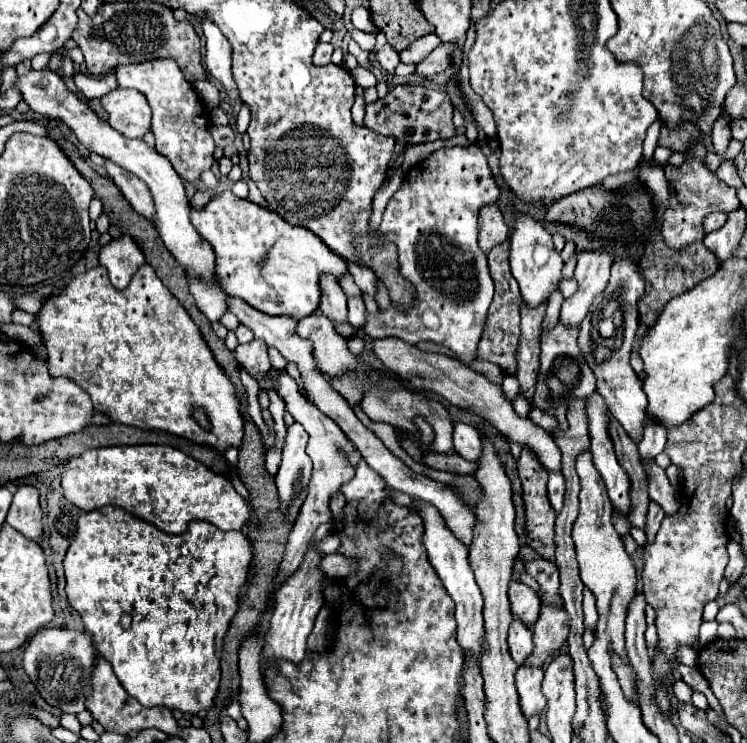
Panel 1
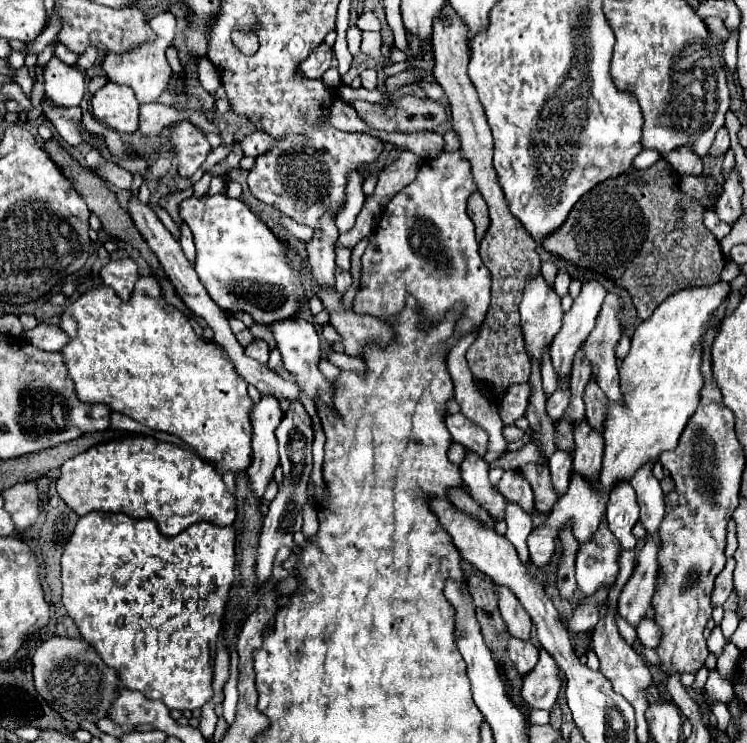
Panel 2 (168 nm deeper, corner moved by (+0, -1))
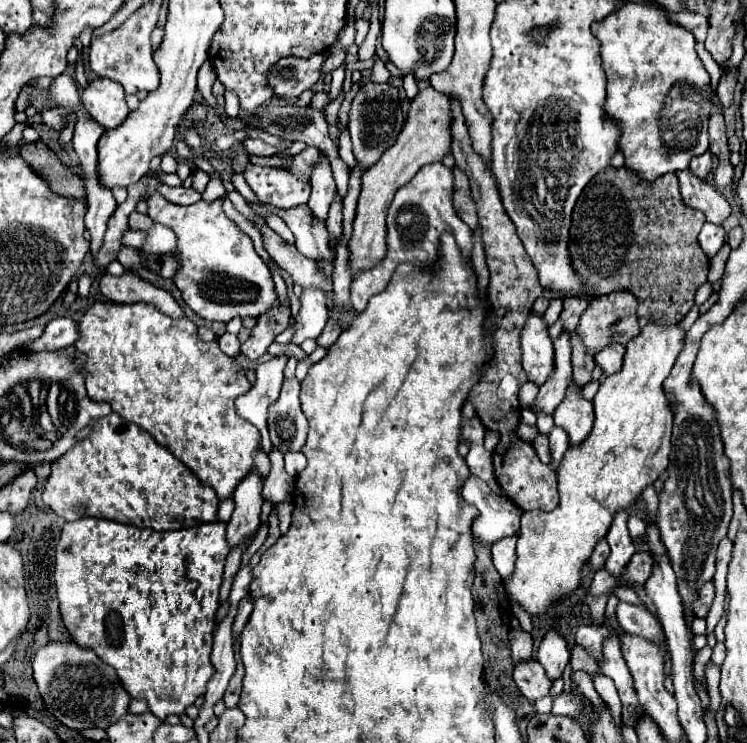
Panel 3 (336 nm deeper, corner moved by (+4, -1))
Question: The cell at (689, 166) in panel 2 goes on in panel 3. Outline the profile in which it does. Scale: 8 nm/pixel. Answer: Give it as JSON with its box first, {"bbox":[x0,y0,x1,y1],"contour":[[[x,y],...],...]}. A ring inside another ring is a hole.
{"bbox":[676,169,730,223],"contour":[[[682,169],[676,173],[680,181],[680,193],[686,205],[702,211],[706,221],[722,223],[730,215],[730,205],[722,193],[718,193],[710,183],[702,181],[690,169]]]}

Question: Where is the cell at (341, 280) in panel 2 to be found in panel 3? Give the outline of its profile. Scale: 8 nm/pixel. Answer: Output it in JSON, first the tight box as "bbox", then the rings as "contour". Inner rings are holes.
{"bbox":[266,205,334,263],"contour":[[[272,205],[266,207],[268,211],[274,211],[276,215],[280,215],[286,225],[290,227],[290,231],[296,237],[296,249],[306,255],[308,259],[314,261],[328,261],[334,263],[334,253],[328,245],[328,231],[326,225],[314,225],[314,217],[310,217],[310,211],[306,209],[306,205],[298,205],[294,209],[276,209]]]}

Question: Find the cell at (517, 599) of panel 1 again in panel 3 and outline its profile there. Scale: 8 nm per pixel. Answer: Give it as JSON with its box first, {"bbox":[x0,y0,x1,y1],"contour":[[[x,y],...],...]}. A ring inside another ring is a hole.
{"bbox":[508,627,532,663],"contour":[[[512,627],[508,633],[508,639],[510,639],[510,649],[512,649],[512,659],[516,663],[532,657],[532,637],[528,631],[520,627]]]}

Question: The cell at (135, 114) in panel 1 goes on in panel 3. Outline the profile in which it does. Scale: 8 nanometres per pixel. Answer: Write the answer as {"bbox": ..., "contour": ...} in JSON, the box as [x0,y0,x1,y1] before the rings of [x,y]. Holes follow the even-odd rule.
{"bbox":[82,79,128,129],"contour":[[[94,79],[82,91],[82,105],[94,121],[106,129],[120,127],[128,117],[124,89],[110,79]]]}

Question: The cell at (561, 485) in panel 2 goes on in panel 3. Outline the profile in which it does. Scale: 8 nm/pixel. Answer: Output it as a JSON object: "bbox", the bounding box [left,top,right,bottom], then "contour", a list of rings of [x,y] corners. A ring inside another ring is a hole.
{"bbox":[548,427,570,471],"contour":[[[554,427],[554,429],[550,431],[548,439],[550,439],[550,457],[552,457],[550,467],[552,467],[552,471],[558,471],[558,465],[560,465],[560,461],[562,461],[564,453],[566,453],[568,447],[570,447],[568,435],[566,435],[566,431],[564,431],[562,427]]]}

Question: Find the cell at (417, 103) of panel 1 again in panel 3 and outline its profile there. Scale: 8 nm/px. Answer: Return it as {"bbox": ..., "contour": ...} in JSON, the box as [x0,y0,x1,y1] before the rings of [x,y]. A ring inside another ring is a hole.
{"bbox":[310,91,332,111],"contour":[[[318,91],[318,93],[312,97],[310,105],[312,105],[314,109],[318,109],[318,111],[324,111],[330,101],[332,101],[332,99],[330,99],[330,93],[328,93],[328,91]]]}

